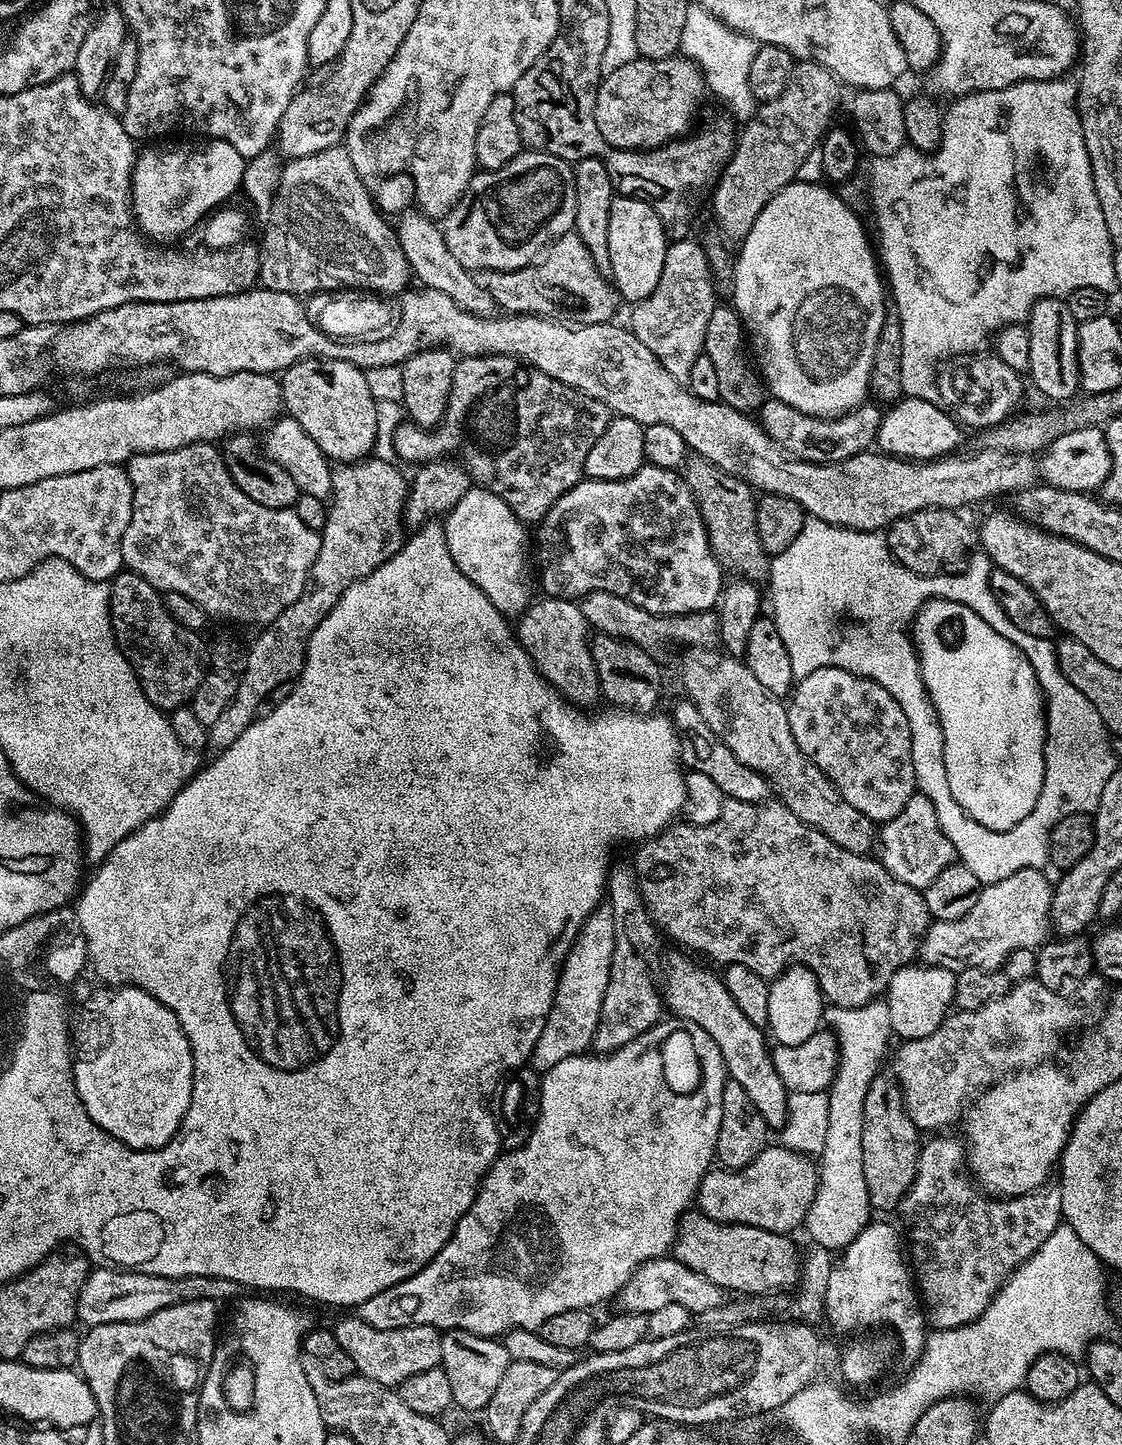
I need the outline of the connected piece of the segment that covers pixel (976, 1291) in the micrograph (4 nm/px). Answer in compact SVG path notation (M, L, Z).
M940 1134L937 1140L932 1140L923 1145L918 1158L918 1166L916 1167L916 1177L910 1186L910 1190L900 1200L898 1215L900 1220L906 1227L912 1231L912 1260L910 1256L910 1268L914 1273L914 1284L918 1289L919 1299L922 1301L922 1311L926 1317L927 1323L933 1329L957 1328L963 1324L968 1324L971 1320L976 1320L986 1310L986 1306L996 1296L996 1291L1008 1280L1012 1275L1012 1271L1019 1264L1025 1264L1032 1255L1038 1250L1038 1246L1042 1246L1042 1242L1046 1242L1046 1238L1050 1238L1050 1234L1062 1223L1064 1211L1062 1210L1062 1194L1059 1187L1055 1183L1049 1182L1043 1188L1034 1190L1025 1196L1010 1196L1007 1198L989 1198L985 1193L981 1192L979 1187L974 1183L972 1174L968 1170L968 1157L966 1148L959 1139L951 1140L950 1137L944 1136L948 1134Z

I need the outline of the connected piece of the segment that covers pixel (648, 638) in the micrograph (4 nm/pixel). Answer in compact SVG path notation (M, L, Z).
M606 590L587 592L579 605L589 629L605 636L633 640L638 646L649 650L657 650L663 644L708 644L717 635L715 611L691 612L685 616L655 616L652 612L634 606L634 602L618 598L618 594L610 594Z

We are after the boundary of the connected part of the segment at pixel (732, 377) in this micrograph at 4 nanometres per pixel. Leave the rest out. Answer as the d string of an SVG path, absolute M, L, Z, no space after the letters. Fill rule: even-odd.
M718 306L714 310L714 314L710 314L710 322L706 325L703 355L708 356L711 364L718 370L720 400L729 404L734 410L752 414L755 413L755 408L760 408L764 404L766 385L757 365L754 363L753 357L750 355L743 322L740 320L735 307L727 307ZM748 352L750 357L748 357Z

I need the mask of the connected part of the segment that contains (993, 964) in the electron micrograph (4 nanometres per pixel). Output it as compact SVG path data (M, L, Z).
M1023 868L1010 878L1002 878L1002 882L994 882L981 887L978 902L970 909L970 914L962 914L957 920L937 920L929 923L928 931L924 933L918 949L919 959L925 965L942 967L955 974L970 967L985 970L1003 969L1004 963L1015 954L1019 948L1036 950L1049 939L1050 917L1052 914L1053 881L1044 877L1045 873L1038 868Z

